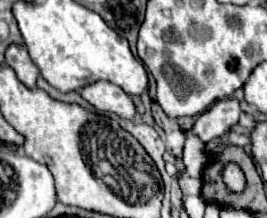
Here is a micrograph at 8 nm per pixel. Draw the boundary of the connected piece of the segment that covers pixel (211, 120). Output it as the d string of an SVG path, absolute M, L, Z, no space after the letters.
M221 99L197 119L197 123L193 125L191 133L199 135L205 143L209 143L211 139L221 137L235 123L239 123L241 113L243 113L241 111L241 103L237 99Z

